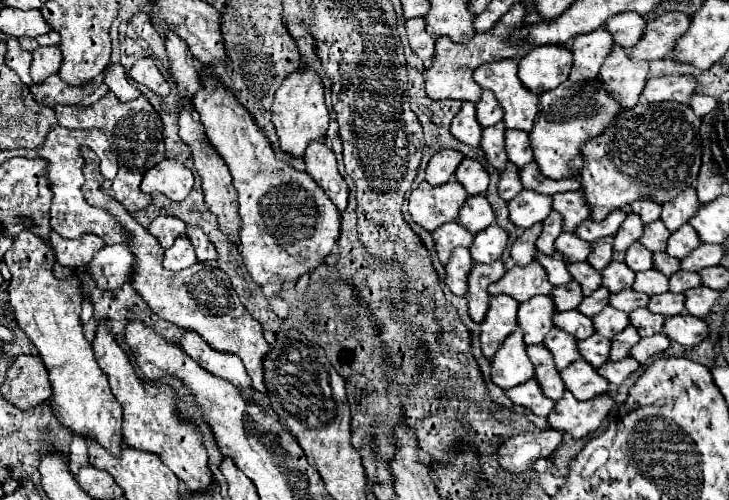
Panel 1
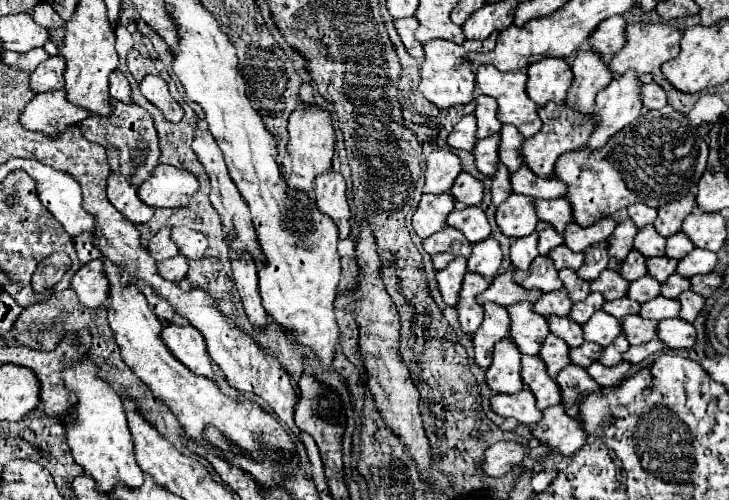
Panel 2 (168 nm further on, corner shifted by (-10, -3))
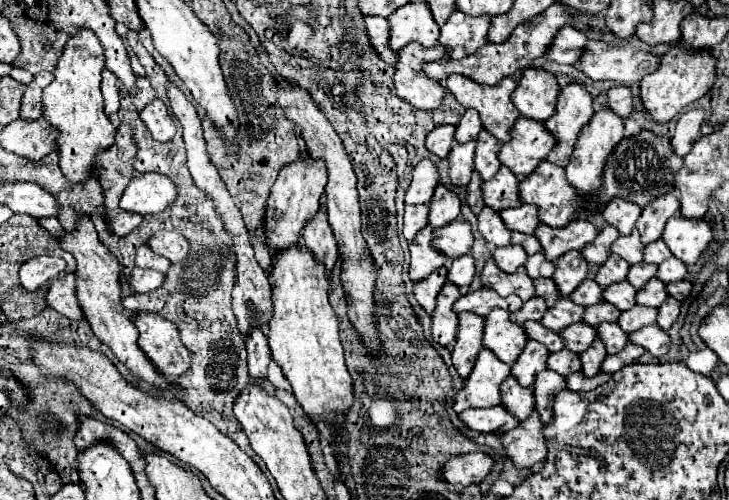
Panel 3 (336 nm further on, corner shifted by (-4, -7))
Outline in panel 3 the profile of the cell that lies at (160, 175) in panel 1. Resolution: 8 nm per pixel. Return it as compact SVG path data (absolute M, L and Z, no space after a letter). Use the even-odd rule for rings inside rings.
M143 173L131 179L119 207L139 215L159 213L167 209L177 197L177 185L161 173Z

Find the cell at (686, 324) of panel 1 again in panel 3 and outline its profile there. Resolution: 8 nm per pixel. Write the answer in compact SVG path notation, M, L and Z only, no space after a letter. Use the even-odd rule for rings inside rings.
M655 323L653 325L647 325L647 327L641 327L639 331L633 331L629 335L629 343L633 345L639 345L643 347L647 353L651 353L653 357L663 357L667 351L669 351L669 335L657 327Z

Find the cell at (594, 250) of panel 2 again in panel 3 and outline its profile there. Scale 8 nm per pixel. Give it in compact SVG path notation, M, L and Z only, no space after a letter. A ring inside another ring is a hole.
M569 251L555 261L553 281L557 289L561 289L561 297L569 297L571 291L587 277L587 263L581 259L579 251Z

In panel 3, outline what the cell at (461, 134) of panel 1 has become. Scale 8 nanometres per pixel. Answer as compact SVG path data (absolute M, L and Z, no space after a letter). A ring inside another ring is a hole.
M443 125L443 127L437 127L429 133L429 137L425 139L425 145L427 149L437 155L437 157L447 157L447 153L451 151L455 139L455 127L453 125Z

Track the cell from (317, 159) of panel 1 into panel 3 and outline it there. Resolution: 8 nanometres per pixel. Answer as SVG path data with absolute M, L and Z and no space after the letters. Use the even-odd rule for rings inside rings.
M321 209L311 223L303 231L303 247L313 253L313 257L325 265L327 277L331 275L331 269L339 257L337 241L331 233L331 225L327 221L327 213Z

